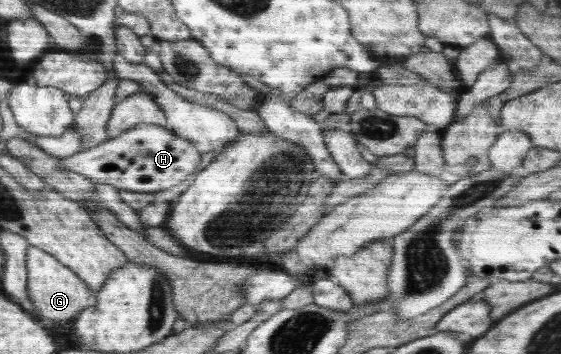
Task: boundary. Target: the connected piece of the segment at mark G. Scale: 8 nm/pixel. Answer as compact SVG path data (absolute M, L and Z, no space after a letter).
M29 245L27 250L27 283L26 283L26 294L28 294L28 300L32 302L32 308L34 308L33 314L36 314L45 322L51 324L71 323L84 308L92 308L97 302L97 293L92 292L86 282L74 274L72 270L64 267L54 256L44 252L44 249L36 248L35 246Z

